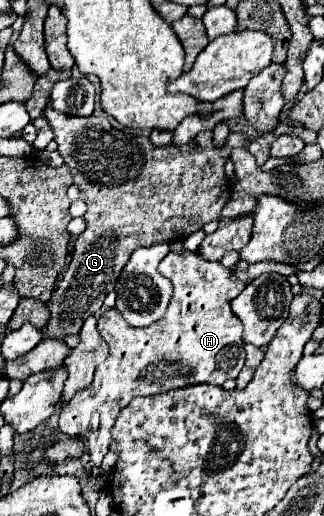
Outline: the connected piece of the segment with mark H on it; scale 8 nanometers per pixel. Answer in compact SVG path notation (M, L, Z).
M181 250L181 252L169 252L161 264L159 272L173 282L173 296L169 300L169 308L161 320L151 324L149 328L133 328L125 324L125 318L117 312L117 308L109 308L101 314L97 320L97 330L101 338L109 346L109 356L103 360L97 370L93 384L73 396L73 400L61 410L59 414L59 430L69 434L69 436L83 436L89 448L91 462L95 464L91 474L95 478L101 478L101 488L107 488L105 476L99 472L101 462L105 454L109 452L111 444L111 428L119 416L119 412L137 396L153 396L153 394L163 394L181 386L191 386L191 384L213 384L221 386L229 378L237 378L243 364L245 364L245 342L241 338L243 324L241 320L231 312L231 300L245 290L245 282L235 278L231 270L221 266L221 262L207 262L201 260L199 254Z

